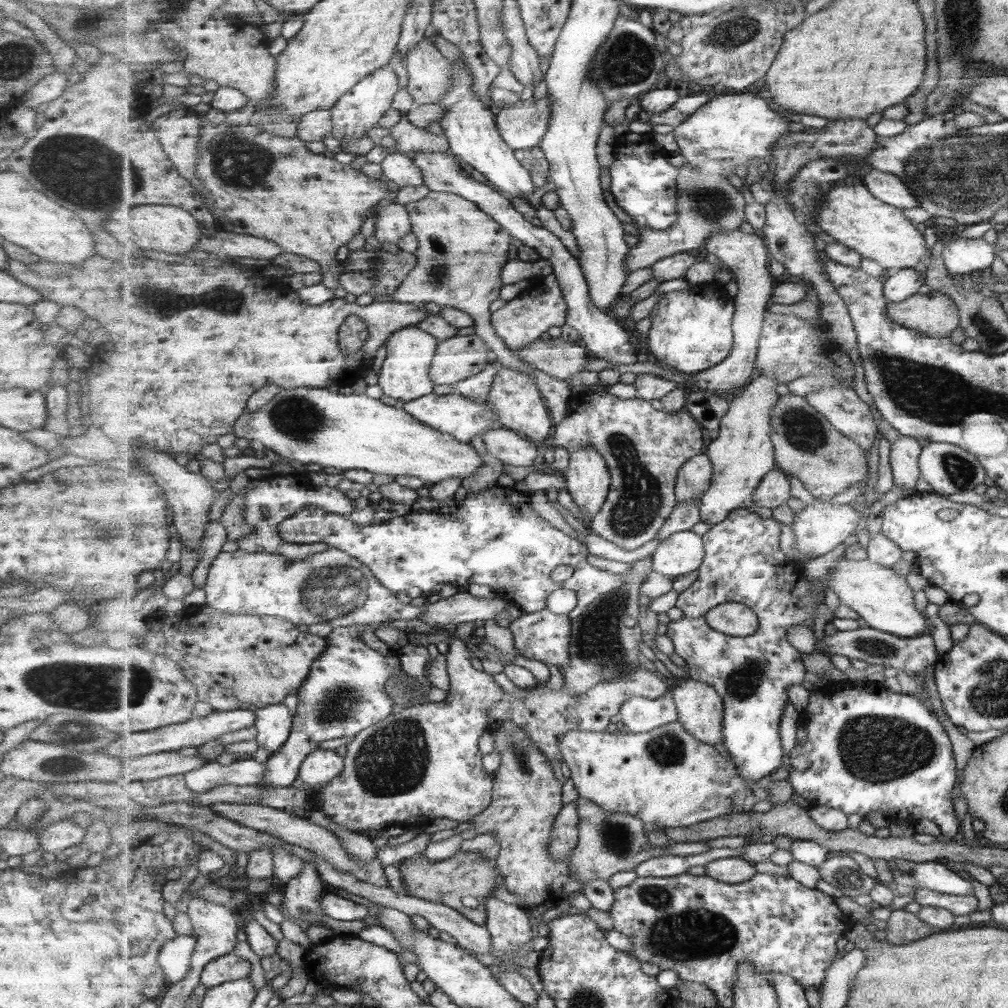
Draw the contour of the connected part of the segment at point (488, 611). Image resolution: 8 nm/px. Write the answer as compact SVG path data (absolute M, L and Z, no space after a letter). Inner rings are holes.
M458 591L450 598L439 599L423 606L422 620L429 624L440 624L440 629L447 624L459 626L474 623L476 620L493 620L511 603L502 597L483 600L472 596L468 591Z

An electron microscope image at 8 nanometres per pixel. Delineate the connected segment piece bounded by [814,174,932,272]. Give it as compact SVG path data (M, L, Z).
M853 174L826 192L814 219L826 234L856 250L865 259L871 259L879 268L893 272L902 268L915 268L919 262L927 266L932 261L931 248L927 249L925 238L915 228L915 224L905 217L903 210L879 200Z

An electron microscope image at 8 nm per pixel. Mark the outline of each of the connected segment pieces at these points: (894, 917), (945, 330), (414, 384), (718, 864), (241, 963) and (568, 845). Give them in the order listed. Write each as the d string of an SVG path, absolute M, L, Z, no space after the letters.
M898 909L891 912L885 932L888 943L901 946L927 938L939 930L923 922L918 914Z
M933 291L907 300L888 302L887 313L898 324L932 337L950 337L960 327L957 303L948 294Z
M411 326L394 332L386 342L387 355L379 371L378 386L382 392L398 400L398 405L427 396L435 390L436 382L432 380L430 368L435 358L440 340L421 330L419 326Z
M743 857L714 860L705 864L704 868L707 876L727 884L741 884L757 874L755 865Z
M229 953L212 960L203 969L201 982L207 989L247 978L253 972L253 964L237 954Z
M575 800L562 808L554 822L554 831L550 840L550 854L554 856L554 860L564 860L572 856L579 842L579 825L580 814Z

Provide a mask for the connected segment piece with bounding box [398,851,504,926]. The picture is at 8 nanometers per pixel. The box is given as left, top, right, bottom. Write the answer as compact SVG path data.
M479 851L459 852L439 862L433 862L423 854L418 858L402 860L398 864L407 895L452 906L481 926L486 924L488 917L488 900L493 898L495 888L504 884L504 876Z

